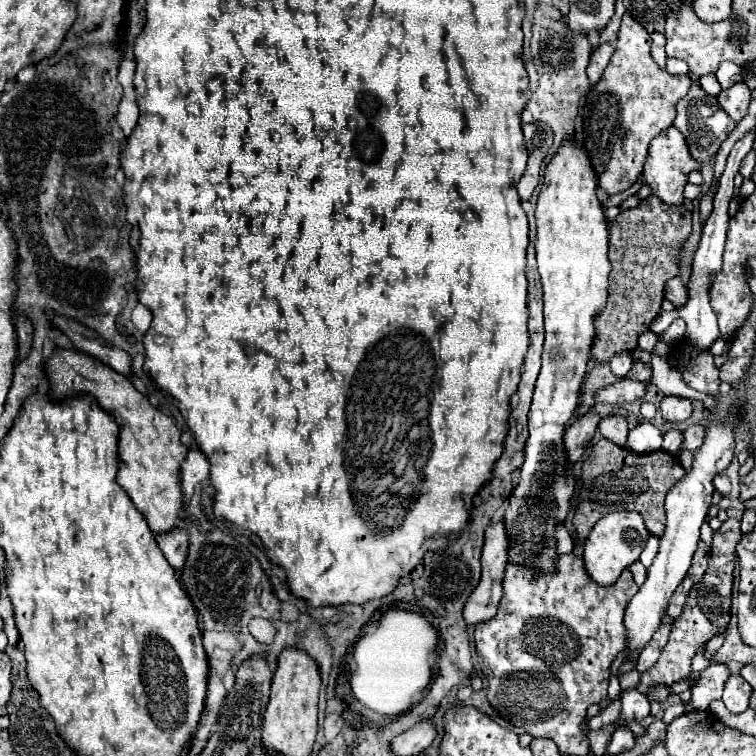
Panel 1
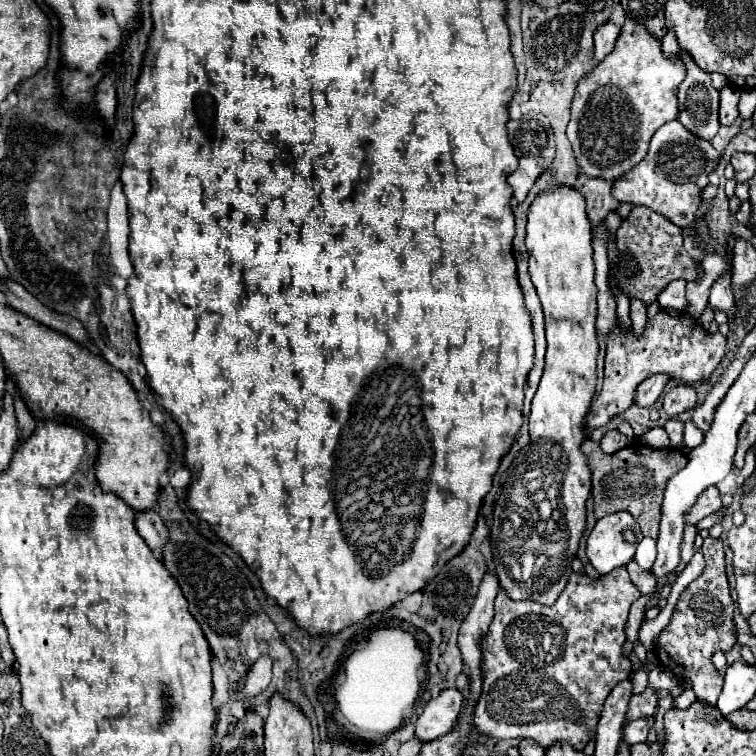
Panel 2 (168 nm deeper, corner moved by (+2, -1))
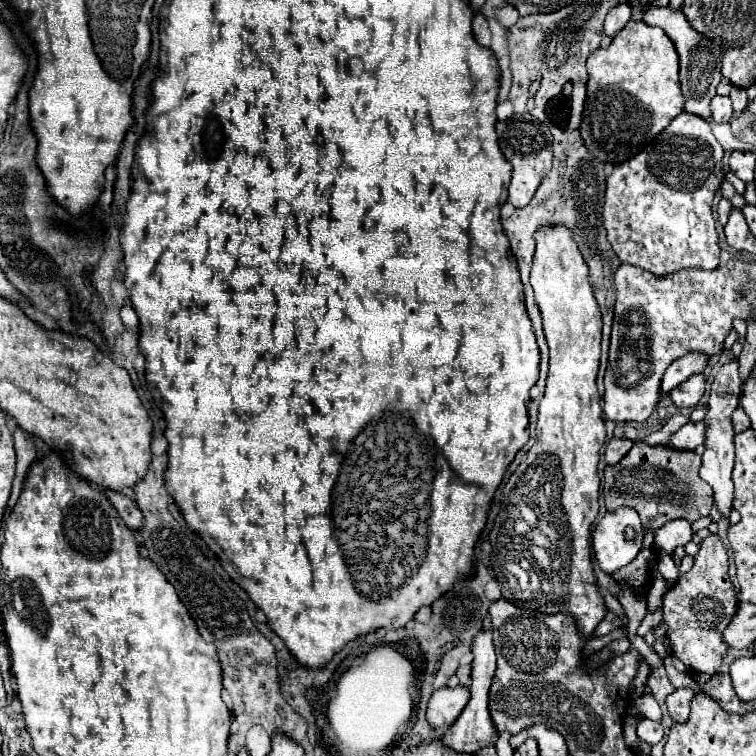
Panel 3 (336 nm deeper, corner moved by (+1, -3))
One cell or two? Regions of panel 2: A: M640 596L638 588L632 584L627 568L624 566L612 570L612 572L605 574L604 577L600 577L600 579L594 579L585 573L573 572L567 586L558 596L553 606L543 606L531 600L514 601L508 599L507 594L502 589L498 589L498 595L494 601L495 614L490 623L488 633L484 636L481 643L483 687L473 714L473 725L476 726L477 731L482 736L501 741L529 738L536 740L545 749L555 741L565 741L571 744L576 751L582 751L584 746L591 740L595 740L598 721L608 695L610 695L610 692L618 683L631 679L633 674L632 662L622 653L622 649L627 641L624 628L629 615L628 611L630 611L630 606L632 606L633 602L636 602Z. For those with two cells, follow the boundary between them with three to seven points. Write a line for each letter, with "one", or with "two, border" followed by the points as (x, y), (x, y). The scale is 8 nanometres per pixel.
A: one

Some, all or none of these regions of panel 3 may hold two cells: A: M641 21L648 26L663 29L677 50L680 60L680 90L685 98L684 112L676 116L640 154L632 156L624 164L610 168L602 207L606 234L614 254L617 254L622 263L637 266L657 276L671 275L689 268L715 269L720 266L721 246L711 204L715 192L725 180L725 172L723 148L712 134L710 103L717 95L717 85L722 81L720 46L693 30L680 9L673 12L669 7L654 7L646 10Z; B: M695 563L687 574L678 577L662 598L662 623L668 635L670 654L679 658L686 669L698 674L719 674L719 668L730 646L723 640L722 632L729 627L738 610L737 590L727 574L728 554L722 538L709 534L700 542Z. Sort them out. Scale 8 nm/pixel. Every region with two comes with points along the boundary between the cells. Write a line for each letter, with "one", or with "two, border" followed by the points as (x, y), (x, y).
A: two, border (684, 111), (696, 114), (710, 122)
B: one

